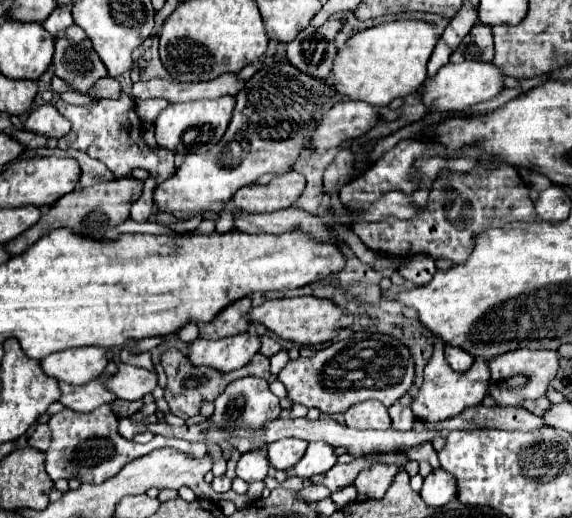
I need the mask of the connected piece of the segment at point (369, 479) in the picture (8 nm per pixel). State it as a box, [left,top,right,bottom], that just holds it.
[354,465,400,499]

